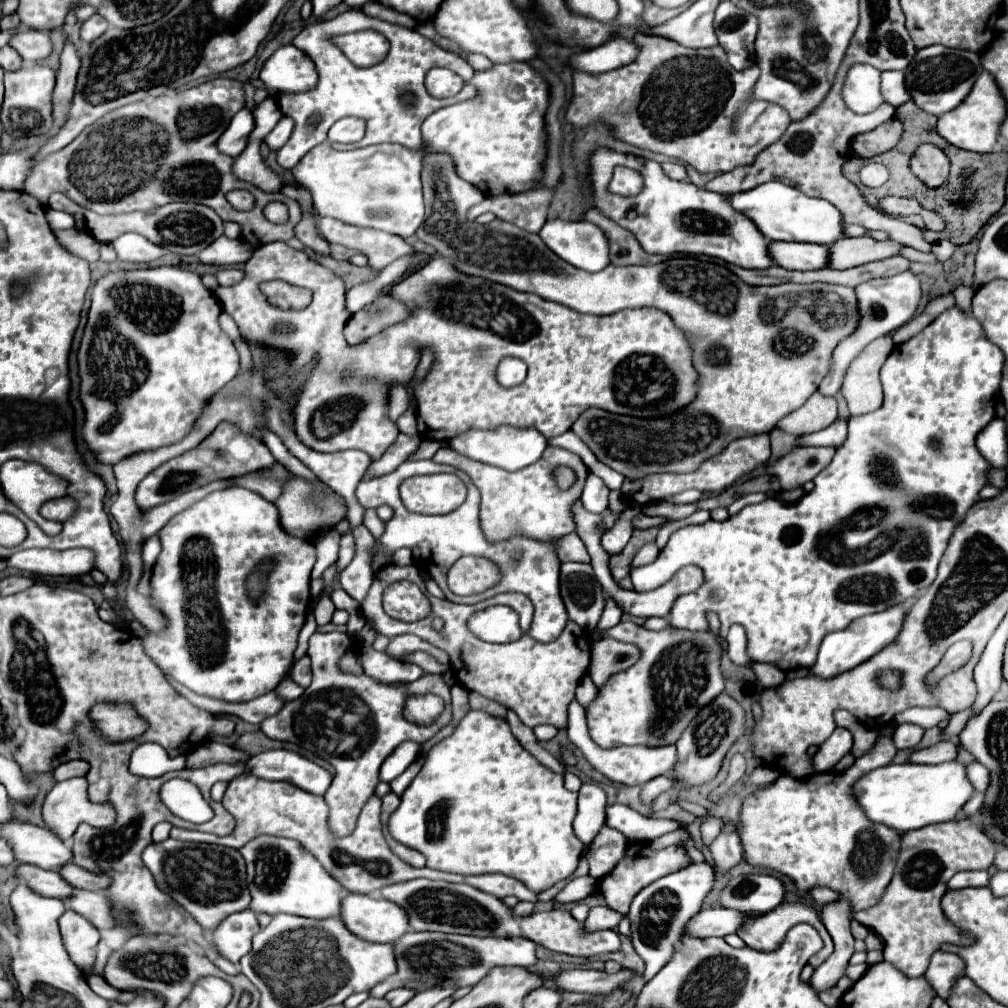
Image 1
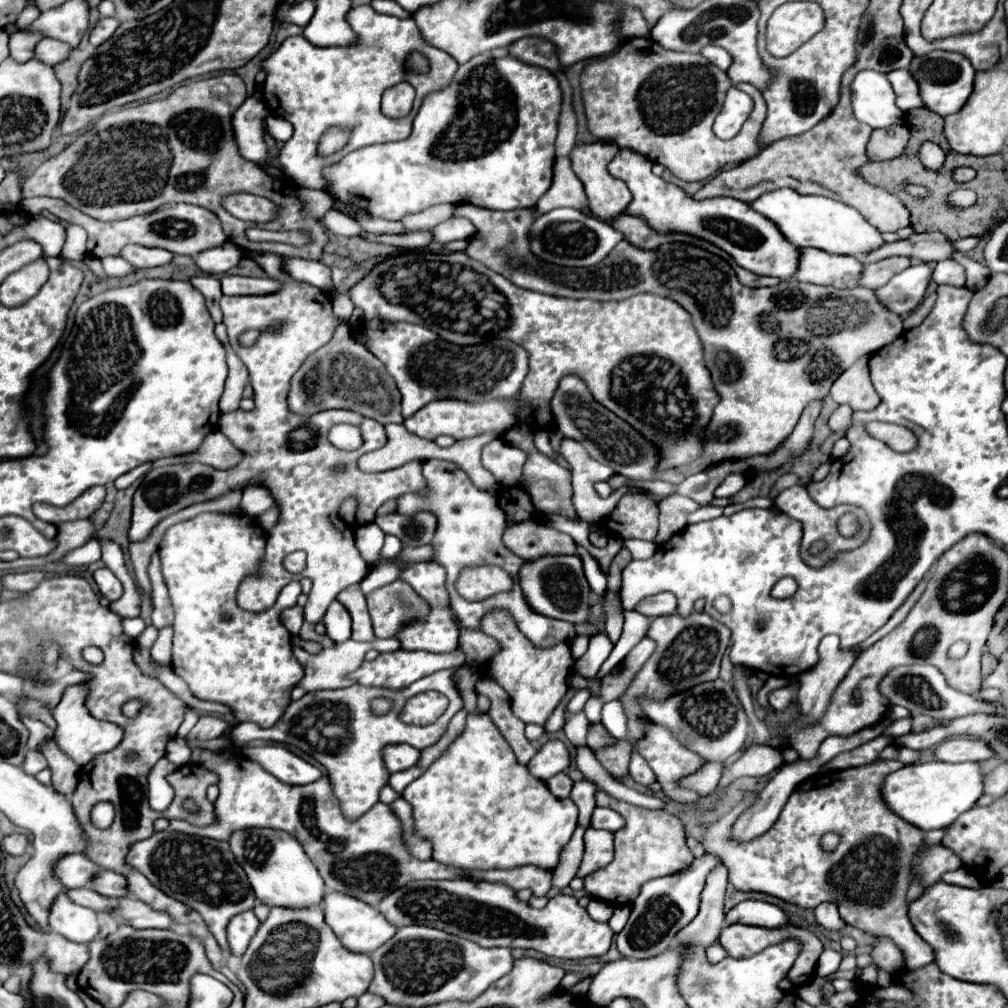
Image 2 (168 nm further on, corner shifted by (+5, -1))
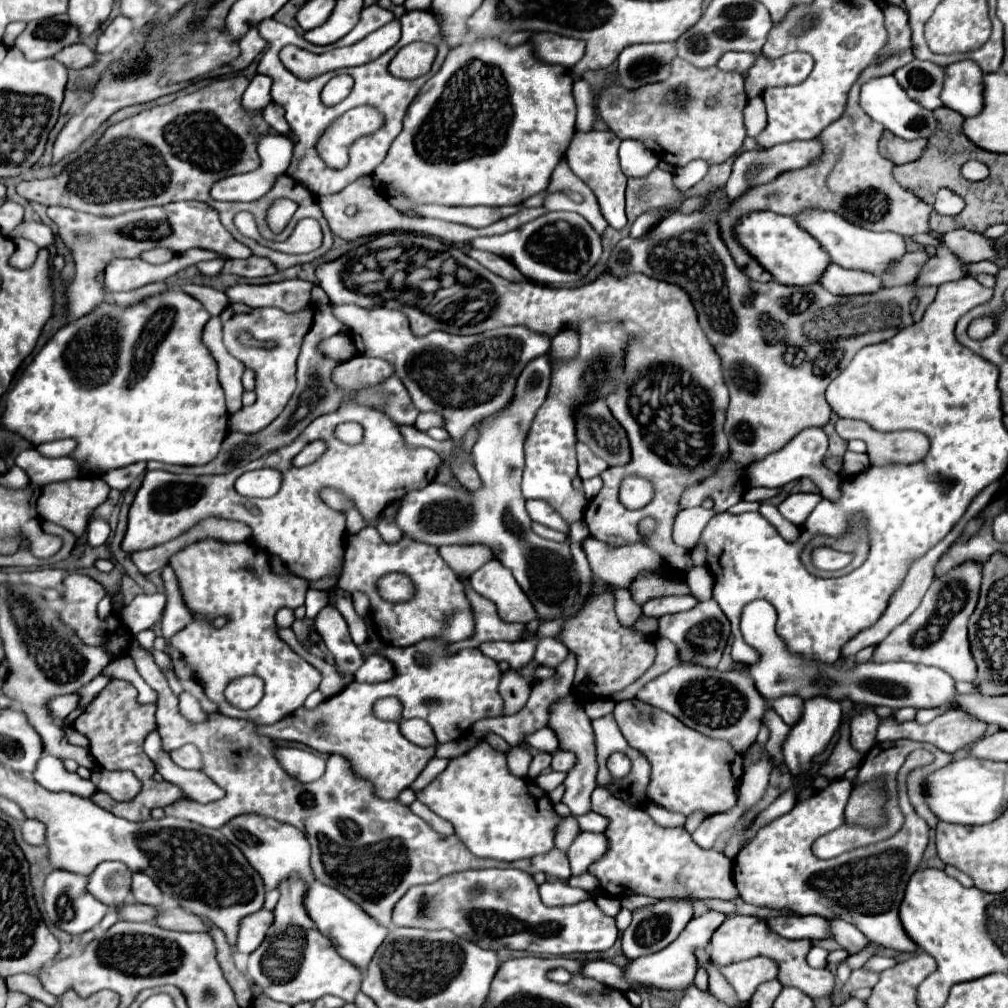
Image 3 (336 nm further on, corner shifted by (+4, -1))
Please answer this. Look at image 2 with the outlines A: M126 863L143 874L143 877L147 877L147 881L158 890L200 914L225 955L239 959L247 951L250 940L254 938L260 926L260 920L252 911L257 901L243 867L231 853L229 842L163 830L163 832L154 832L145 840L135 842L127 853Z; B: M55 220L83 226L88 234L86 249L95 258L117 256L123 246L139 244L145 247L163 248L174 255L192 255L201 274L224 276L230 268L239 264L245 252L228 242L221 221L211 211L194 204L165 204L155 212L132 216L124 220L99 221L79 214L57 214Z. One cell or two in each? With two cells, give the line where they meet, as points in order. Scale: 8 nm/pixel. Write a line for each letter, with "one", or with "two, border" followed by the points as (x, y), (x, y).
A: two, border (251, 911), (237, 913), (226, 924), (225, 936), (229, 954)
B: two, border (226, 241), (203, 249), (193, 256)

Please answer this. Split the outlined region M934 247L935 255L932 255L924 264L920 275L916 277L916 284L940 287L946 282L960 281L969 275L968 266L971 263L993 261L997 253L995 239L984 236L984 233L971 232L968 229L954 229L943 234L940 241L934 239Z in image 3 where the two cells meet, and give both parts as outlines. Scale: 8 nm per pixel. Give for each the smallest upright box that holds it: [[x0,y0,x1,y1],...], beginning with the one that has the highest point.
[[941,229,996,263],[916,239,969,287]]

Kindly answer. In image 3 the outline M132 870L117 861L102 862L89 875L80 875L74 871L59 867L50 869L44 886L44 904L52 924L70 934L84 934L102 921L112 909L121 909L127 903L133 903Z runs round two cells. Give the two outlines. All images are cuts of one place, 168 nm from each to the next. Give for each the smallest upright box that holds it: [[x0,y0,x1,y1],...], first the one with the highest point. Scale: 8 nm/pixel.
[[87,862,134,910],[44,867,110,934]]

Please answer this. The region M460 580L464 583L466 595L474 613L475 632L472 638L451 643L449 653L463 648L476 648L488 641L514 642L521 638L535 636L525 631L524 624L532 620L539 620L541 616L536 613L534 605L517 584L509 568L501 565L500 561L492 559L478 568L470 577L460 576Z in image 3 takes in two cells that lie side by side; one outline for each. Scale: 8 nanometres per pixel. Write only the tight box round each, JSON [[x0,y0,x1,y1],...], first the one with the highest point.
[[469,559,541,624],[448,576,535,652]]

